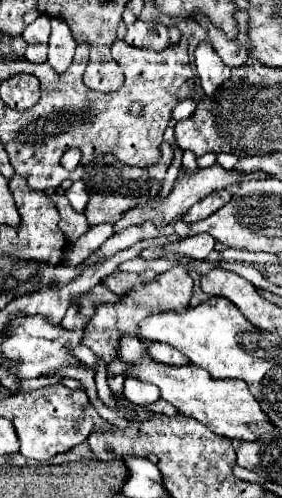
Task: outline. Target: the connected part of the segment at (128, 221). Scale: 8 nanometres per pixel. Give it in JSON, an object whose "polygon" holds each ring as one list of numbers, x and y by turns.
{"polygon":[[213,164,211,168,199,168,193,176,185,176,181,172,179,178,177,178,177,182,175,182,175,186,173,186,173,190,171,190,171,194,157,208,143,206,143,208,133,208,133,210,125,212,121,216,121,220,115,224,115,232,121,232,125,226,133,226,133,224,139,224,139,222,149,222,149,220,157,222,157,226,163,226,163,222,171,222,175,216,179,216,185,210,189,210,189,206,193,206,193,202,199,202,201,198,209,196,211,192,235,184,237,178,241,178,241,174,237,174,235,170,223,170,219,164]]}

